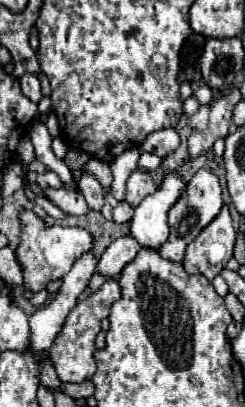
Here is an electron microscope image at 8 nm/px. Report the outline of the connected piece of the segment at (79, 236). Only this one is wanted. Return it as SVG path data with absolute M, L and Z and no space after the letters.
M32 211L22 213L22 243L18 247L18 261L24 265L24 287L32 293L46 287L48 281L62 279L74 261L82 257L82 253L94 251L94 237L86 229L66 229L66 227L46 227Z

